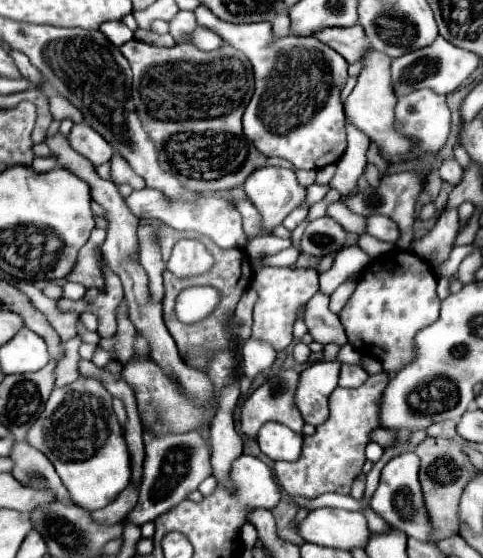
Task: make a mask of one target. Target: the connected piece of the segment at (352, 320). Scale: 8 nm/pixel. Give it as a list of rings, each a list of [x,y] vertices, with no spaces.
[[[395,249],[379,259],[375,259],[361,275],[355,293],[349,297],[347,305],[341,309],[341,323],[345,325],[349,343],[363,355],[377,357],[385,369],[391,367],[391,371],[399,371],[405,361],[413,359],[413,337],[419,329],[429,327],[439,317],[439,297],[437,297],[437,279],[433,271],[429,271],[429,263],[425,259],[419,259],[417,255],[411,255],[407,251]]]

